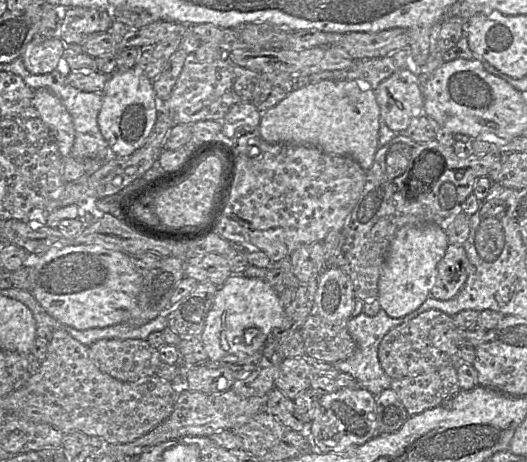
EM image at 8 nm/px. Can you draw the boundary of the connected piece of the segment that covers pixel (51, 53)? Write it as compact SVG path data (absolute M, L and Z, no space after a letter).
M36 35L27 44L20 58L31 74L46 74L56 69L64 50L65 44L59 38Z

